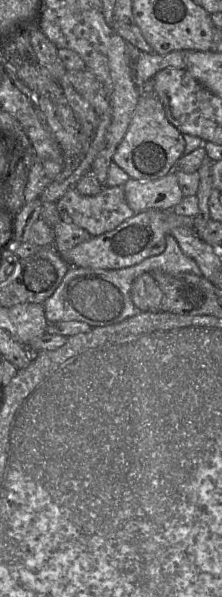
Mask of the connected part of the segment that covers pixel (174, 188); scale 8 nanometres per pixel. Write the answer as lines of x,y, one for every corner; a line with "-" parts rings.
176,169
152,180
129,178
123,185
125,200
134,213
146,210
171,211
184,198

